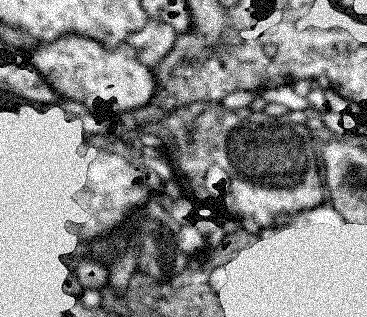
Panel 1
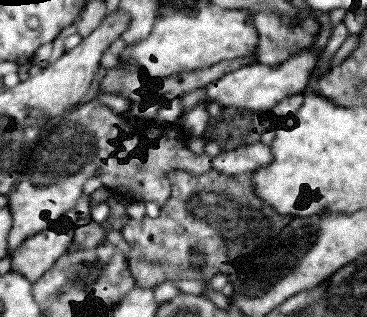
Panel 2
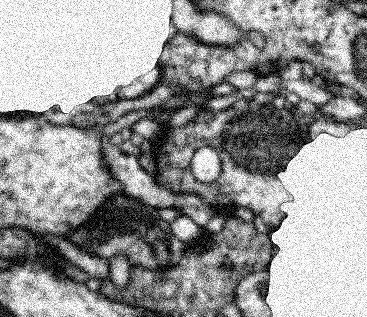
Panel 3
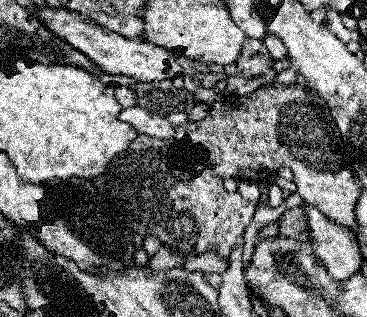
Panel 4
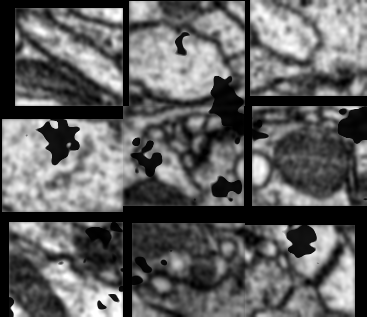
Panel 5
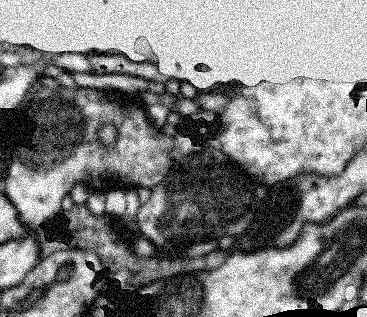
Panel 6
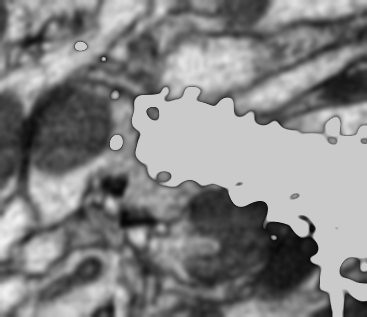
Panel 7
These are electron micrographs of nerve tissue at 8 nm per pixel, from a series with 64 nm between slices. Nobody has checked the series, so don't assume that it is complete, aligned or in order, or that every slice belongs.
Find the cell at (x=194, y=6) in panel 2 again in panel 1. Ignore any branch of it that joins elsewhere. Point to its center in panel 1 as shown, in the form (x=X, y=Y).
(x=82, y=69)

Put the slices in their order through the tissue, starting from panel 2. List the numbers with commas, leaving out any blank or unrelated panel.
2, 4, 7, 6, 5, 3, 1

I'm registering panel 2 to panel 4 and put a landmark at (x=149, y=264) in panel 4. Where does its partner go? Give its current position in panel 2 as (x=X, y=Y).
(x=222, y=294)

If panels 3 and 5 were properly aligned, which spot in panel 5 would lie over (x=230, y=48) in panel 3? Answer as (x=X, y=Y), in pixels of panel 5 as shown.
(x=299, y=55)

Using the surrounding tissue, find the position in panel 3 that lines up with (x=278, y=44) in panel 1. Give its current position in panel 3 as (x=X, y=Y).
(x=266, y=32)

